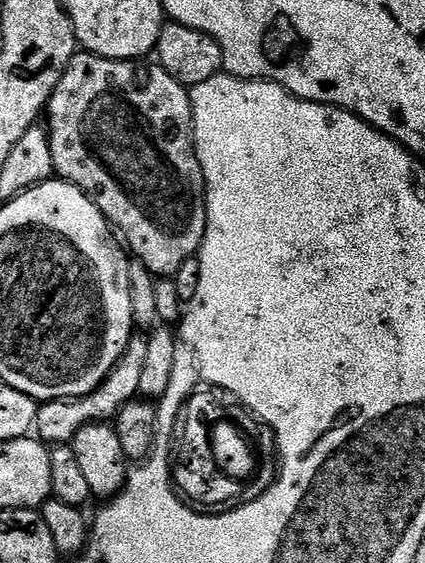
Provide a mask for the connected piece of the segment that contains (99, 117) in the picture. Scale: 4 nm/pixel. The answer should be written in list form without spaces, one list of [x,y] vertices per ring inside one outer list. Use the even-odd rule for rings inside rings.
[[[76,53],[69,61],[57,89],[53,89],[51,100],[47,102],[45,126],[51,142],[55,175],[63,182],[71,183],[77,189],[81,189],[81,193],[85,193],[93,201],[93,205],[97,205],[100,213],[107,218],[108,224],[121,236],[126,250],[134,256],[137,262],[145,265],[145,269],[149,269],[152,275],[174,277],[185,261],[198,256],[199,246],[203,243],[207,228],[207,186],[201,169],[201,161],[197,161],[195,152],[195,137],[191,125],[191,93],[173,77],[169,77],[169,73],[165,73],[165,69],[159,66],[158,62],[106,59],[100,55]]]

